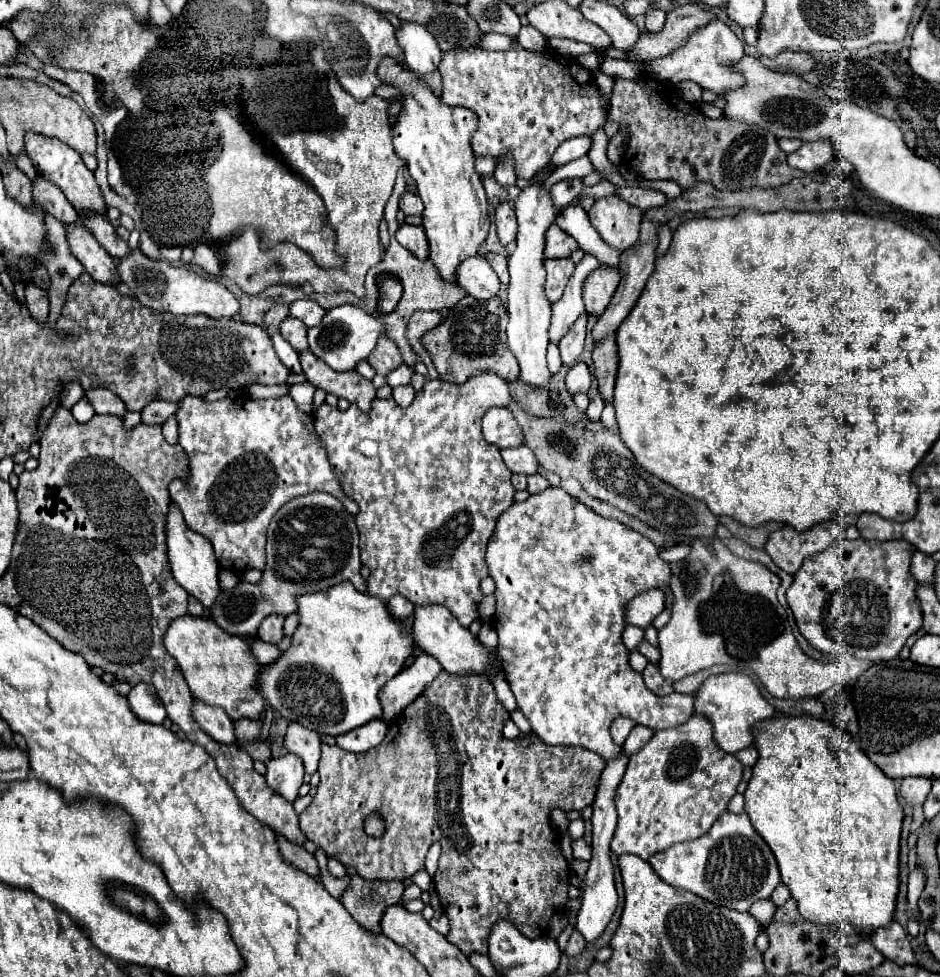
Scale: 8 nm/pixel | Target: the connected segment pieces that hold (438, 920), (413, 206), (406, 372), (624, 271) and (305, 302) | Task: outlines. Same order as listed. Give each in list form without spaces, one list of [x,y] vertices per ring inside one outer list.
[[[440,909],[440,911],[436,911],[434,913],[434,917],[430,919],[430,925],[438,931],[438,933],[442,933],[442,935],[446,935],[448,933],[448,917],[446,917],[446,913]]]
[[[404,193],[400,199],[400,211],[406,215],[420,215],[424,211],[424,205],[416,193]]]
[[[402,365],[402,367],[398,367],[398,369],[394,369],[390,375],[388,375],[388,383],[390,383],[390,387],[396,387],[396,385],[406,385],[406,383],[410,383],[410,379],[412,379],[412,373],[416,373],[412,367],[408,367],[408,365]]]
[[[642,221],[640,239],[638,239],[630,249],[626,249],[626,251],[622,253],[622,257],[620,257],[620,267],[618,267],[622,279],[620,279],[620,285],[618,285],[618,289],[616,289],[616,293],[614,293],[608,309],[606,309],[604,315],[598,317],[598,321],[596,321],[596,327],[594,327],[594,331],[592,331],[594,341],[600,341],[600,339],[604,339],[606,335],[614,333],[614,331],[620,327],[620,323],[624,321],[624,317],[632,311],[634,303],[638,301],[638,297],[640,297],[640,293],[642,293],[648,277],[650,277],[652,271],[654,271],[656,247],[658,247],[658,229],[660,229],[660,225],[656,225],[654,221]]]
[[[298,299],[298,301],[290,303],[290,315],[300,319],[300,321],[304,321],[306,327],[318,325],[322,321],[324,313],[326,311],[316,301],[312,301],[312,299]]]

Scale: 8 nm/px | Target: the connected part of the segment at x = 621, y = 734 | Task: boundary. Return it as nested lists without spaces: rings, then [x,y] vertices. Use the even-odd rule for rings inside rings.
[[[616,717],[616,721],[612,721],[612,739],[616,741],[616,745],[620,745],[620,747],[624,745],[624,741],[626,741],[626,737],[634,725],[636,723],[628,721],[626,717]]]

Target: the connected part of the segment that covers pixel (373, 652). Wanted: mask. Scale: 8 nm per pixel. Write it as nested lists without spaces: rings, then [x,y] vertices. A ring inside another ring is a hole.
[[[342,581],[328,591],[298,597],[298,617],[300,625],[292,637],[292,647],[284,651],[280,661],[262,667],[260,673],[260,695],[276,709],[284,719],[296,721],[320,735],[342,735],[368,721],[384,719],[380,691],[382,687],[404,667],[408,657],[416,651],[416,641],[412,637],[412,627],[406,629],[404,623],[392,617],[388,603],[380,597],[356,591],[350,581]]]

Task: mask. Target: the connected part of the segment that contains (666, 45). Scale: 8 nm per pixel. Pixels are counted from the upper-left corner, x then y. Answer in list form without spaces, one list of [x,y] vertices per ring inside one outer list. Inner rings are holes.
[[[688,3],[682,7],[674,7],[668,17],[664,29],[656,33],[644,33],[632,47],[632,51],[626,51],[628,61],[636,63],[648,63],[658,57],[664,57],[672,53],[678,45],[688,41],[688,35],[694,33],[694,29],[704,27],[714,19],[712,13],[704,11],[696,3]]]

